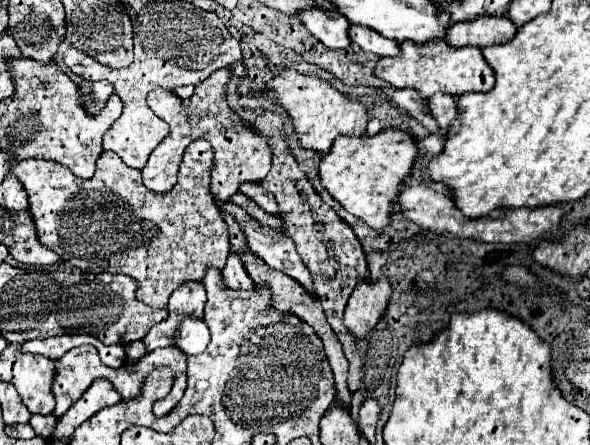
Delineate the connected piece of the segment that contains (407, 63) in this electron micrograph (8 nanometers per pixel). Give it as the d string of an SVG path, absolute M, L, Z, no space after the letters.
M440 39L422 45L402 41L400 53L396 57L382 57L374 67L374 75L388 81L394 89L416 89L424 99L438 91L460 97L466 91L490 91L494 87L494 71L488 67L478 47L454 49Z

